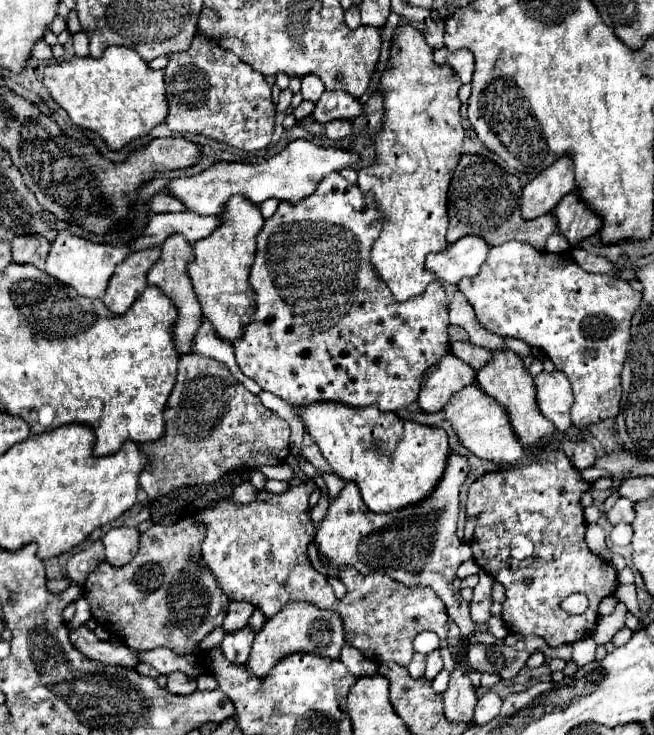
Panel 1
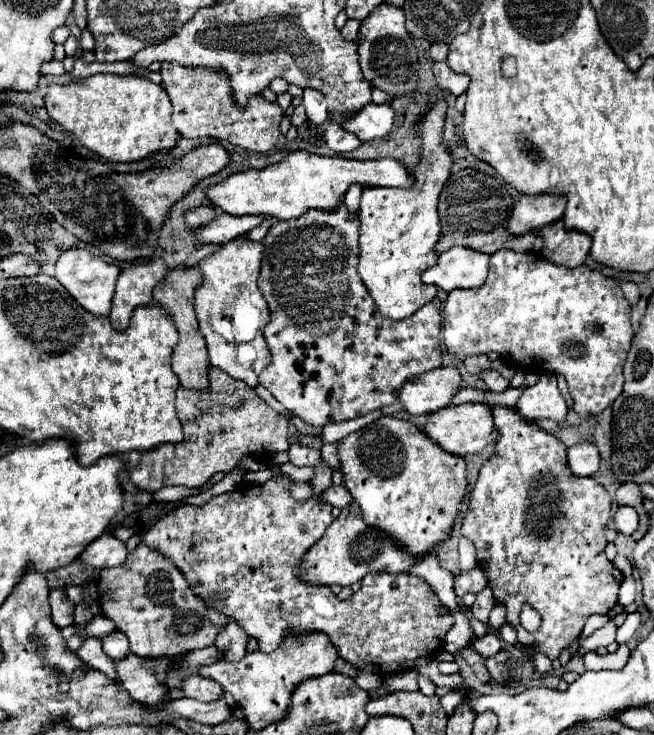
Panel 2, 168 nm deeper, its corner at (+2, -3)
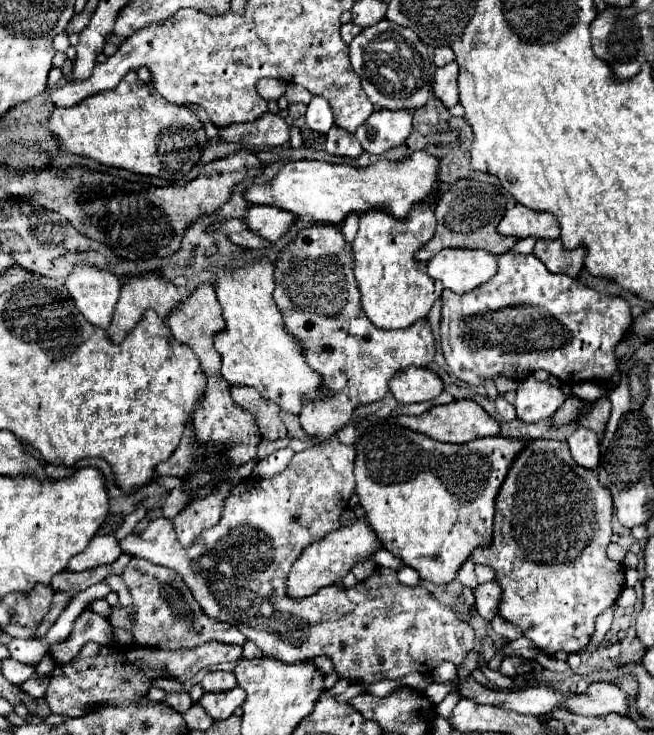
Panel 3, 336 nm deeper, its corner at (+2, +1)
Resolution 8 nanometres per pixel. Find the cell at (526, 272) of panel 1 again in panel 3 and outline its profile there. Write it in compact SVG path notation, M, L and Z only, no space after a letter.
M521 253L497 255L497 275L493 279L489 279L487 283L475 287L473 291L463 293L463 295L457 295L457 293L445 289L443 295L441 295L441 301L443 301L443 311L441 311L441 349L445 353L445 359L447 359L453 375L457 379L463 379L463 381L471 383L471 385L479 385L479 383L483 383L483 379L495 379L497 375L505 375L505 377L517 381L517 375L519 377L527 377L537 369L549 371L559 381L565 381L565 377L567 377L569 383L587 383L587 381L605 383L605 381L611 381L611 377L619 371L619 359L615 355L615 347L623 339L623 335L627 335L631 331L631 325L633 325L631 307L623 297L603 295L603 293L595 291L593 287L585 285L583 281L579 281L577 277L569 277L565 273L551 273L551 271L545 269L545 265L535 255L521 255Z

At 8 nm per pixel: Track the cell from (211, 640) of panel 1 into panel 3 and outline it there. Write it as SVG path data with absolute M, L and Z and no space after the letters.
M181 691L181 693L165 693L165 701L163 703L167 703L169 707L173 707L179 713L185 713L193 705L193 701L191 701L191 697L189 697L187 691Z

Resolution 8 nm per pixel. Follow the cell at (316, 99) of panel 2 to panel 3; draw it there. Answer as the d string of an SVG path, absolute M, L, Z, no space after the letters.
M315 95L311 99L311 103L307 105L305 121L307 121L309 129L313 129L317 133L327 133L333 127L333 111L321 95Z

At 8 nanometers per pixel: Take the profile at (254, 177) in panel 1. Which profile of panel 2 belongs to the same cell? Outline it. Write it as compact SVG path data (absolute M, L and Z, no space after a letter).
M293 151L289 153L281 163L269 165L265 169L251 169L245 173L237 173L227 177L223 183L213 185L205 189L207 197L211 199L215 209L221 209L231 215L269 215L277 219L299 219L309 209L319 211L335 211L349 189L349 185L361 185L361 187L411 187L415 183L409 169L397 161L397 159L379 159L379 161L355 161L355 159L343 159L343 157L319 157L307 151Z

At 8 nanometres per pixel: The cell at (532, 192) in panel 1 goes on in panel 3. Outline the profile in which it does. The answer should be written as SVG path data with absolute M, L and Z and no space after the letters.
M513 205L503 215L501 223L497 225L501 235L513 235L517 239L537 237L537 239L557 239L559 237L559 223L557 217L547 211L531 211L523 205Z

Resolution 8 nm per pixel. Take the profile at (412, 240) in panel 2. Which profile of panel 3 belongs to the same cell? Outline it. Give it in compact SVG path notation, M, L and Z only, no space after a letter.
M433 195L423 199L409 211L409 215L405 219L397 219L397 217L389 215L389 211L385 211L385 209L365 211L365 215L361 215L361 219L359 219L359 231L351 243L353 251L355 251L355 259L353 259L355 261L355 279L357 279L357 285L361 291L363 311L373 321L373 325L377 325L379 329L405 329L411 323L415 323L417 319L427 317L433 301L443 291L443 285L427 275L427 263L415 259L415 253L433 237L435 227L437 227L433 203L435 203Z

